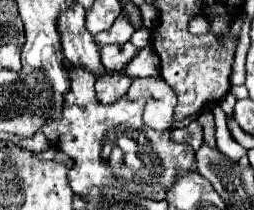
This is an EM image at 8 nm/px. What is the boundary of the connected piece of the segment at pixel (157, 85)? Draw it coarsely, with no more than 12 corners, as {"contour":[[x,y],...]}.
{"contour":[[161,76],[133,80],[127,98],[145,100],[143,122],[173,126],[177,96]]}

